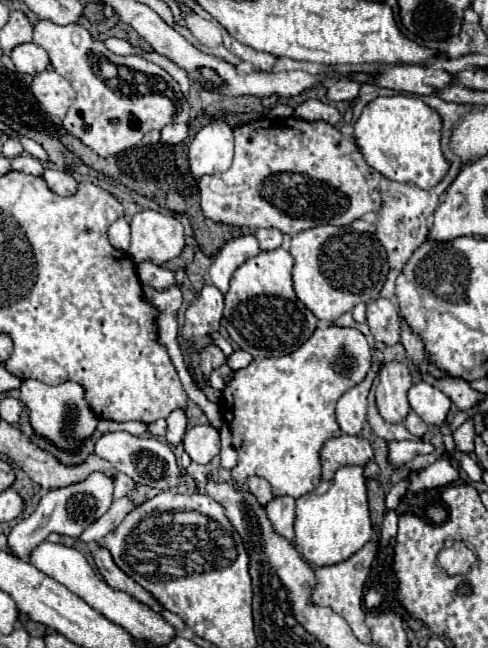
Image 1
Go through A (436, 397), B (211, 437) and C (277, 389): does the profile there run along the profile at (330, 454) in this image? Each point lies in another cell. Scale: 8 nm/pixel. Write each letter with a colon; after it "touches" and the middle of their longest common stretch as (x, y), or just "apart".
A: apart
B: apart
C: touches (319, 457)

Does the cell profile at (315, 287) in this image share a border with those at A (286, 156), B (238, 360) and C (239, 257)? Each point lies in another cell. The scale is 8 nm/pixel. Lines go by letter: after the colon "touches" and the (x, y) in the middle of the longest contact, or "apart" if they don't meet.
A: touches (319, 225)
B: apart
C: apart

